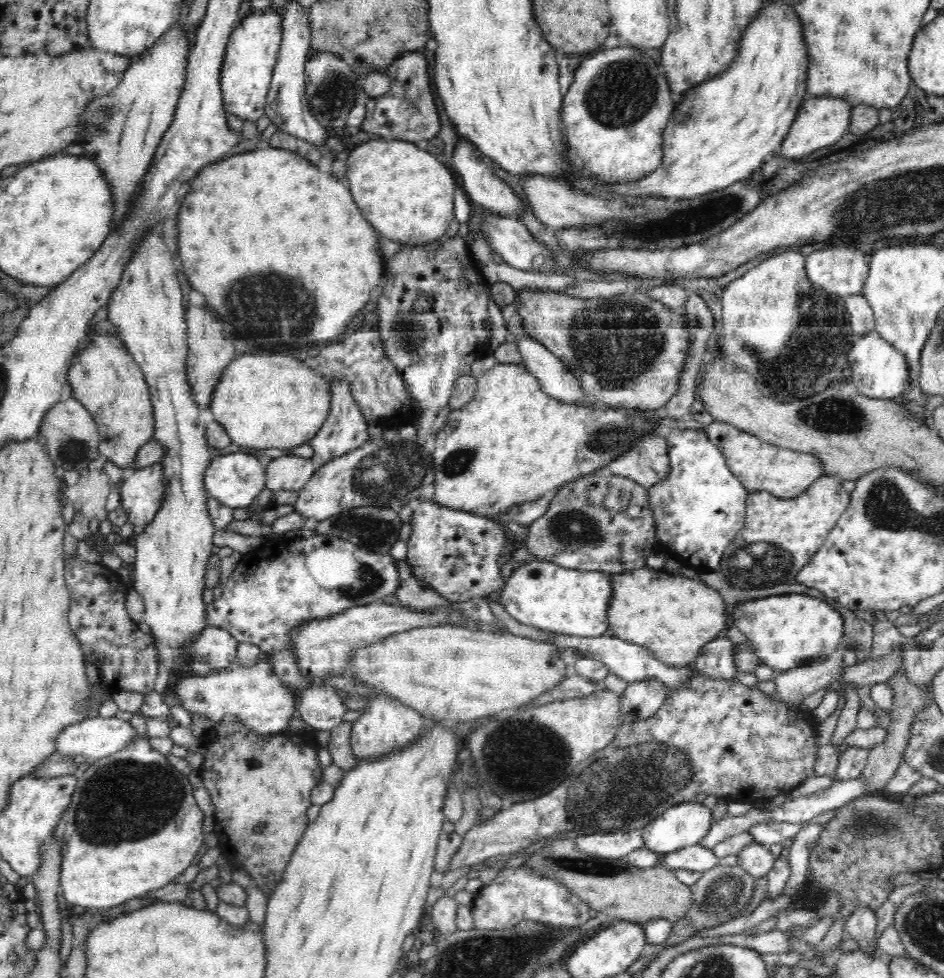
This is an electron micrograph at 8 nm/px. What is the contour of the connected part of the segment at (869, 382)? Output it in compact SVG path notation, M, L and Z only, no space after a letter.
M875 330L855 337L849 344L848 360L849 379L855 384L856 390L864 396L892 400L904 393L907 387L907 364L904 355Z

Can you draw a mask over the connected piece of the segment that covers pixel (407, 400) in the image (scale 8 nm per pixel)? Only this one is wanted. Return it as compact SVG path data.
M362 329L349 335L344 334L325 346L314 360L313 368L326 377L330 385L334 380L342 378L349 382L351 395L357 402L366 424L377 422L383 427L391 425L397 429L400 424L408 424L414 419L415 405L406 391L404 379L397 371L397 366L384 352L380 334L377 334L376 329Z

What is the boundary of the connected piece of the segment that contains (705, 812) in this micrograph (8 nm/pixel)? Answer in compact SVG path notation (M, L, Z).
M695 800L667 808L642 829L645 846L659 854L699 844L712 826L712 811Z

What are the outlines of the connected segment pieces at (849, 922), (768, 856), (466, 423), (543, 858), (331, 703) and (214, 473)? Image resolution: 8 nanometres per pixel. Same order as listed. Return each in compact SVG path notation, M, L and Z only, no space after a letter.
M858 906L845 921L845 930L866 951L875 948L876 956L880 954L876 938L875 911L869 906Z
M752 841L737 854L737 865L755 879L767 876L772 870L777 854L772 854L769 846Z
M511 362L508 364L497 363L493 368L486 371L483 376L477 378L477 387L472 400L469 400L464 408L452 410L435 436L435 449L432 457L436 477L433 484L433 501L452 510L472 512L490 519L492 516L498 516L506 512L506 510L510 510L514 504L535 501L548 491L560 489L574 479L610 466L614 460L624 456L630 448L634 448L640 440L644 440L644 438L640 438L642 434L646 434L646 432L650 432L654 428L656 428L656 424L648 422L644 418L634 418L634 420L626 418L626 410L612 410L611 406L604 404L602 399L593 399L590 404L585 404L584 401L556 400L555 397L548 396L548 393L543 391L538 377L532 376L524 363L517 365Z
M554 839L527 856L528 865L540 873L564 881L568 890L576 894L591 909L614 916L616 920L645 923L652 919L678 921L692 904L689 885L678 880L676 873L660 864L650 868L636 868L626 862L627 857L602 858L581 851L572 839Z
M328 686L308 688L299 700L300 718L312 729L331 730L343 722L344 712L346 708L342 698L336 694L336 690L328 690Z
M242 451L225 455L217 454L204 472L204 486L209 496L223 505L236 508L250 506L266 488L266 465L260 457Z

